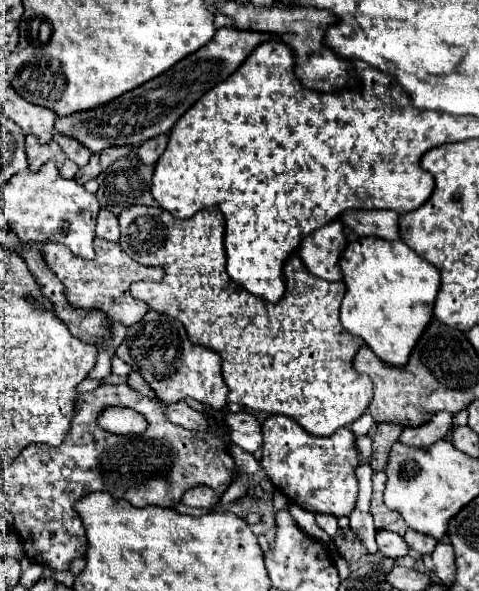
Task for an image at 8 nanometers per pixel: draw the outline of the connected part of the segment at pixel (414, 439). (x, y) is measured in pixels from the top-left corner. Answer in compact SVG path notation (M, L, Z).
M438 413L430 417L430 423L424 423L422 427L404 427L400 441L410 447L428 447L440 439L444 439L452 427L454 415L450 413Z

